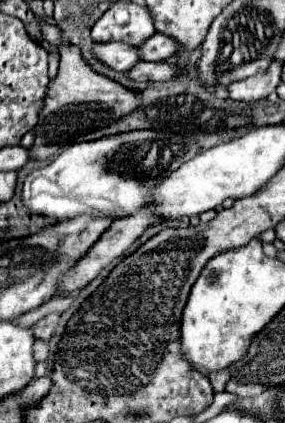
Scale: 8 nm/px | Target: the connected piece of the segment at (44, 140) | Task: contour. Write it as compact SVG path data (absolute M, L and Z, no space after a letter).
M41 21L41 33L43 39L57 45L61 53L59 73L55 79L47 85L47 95L43 99L43 109L39 111L39 121L35 125L35 141L29 149L31 159L45 161L53 157L61 147L77 141L81 135L95 131L99 127L105 127L107 123L113 123L115 119L121 119L123 115L131 113L135 107L139 107L139 99L133 91L127 91L119 83L95 73L79 53L79 47L65 45L61 41L61 33L55 25L49 25L47 21Z

